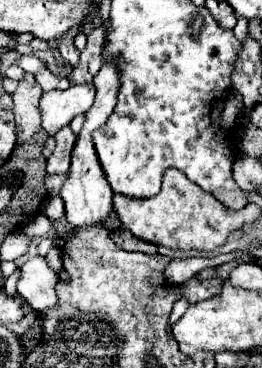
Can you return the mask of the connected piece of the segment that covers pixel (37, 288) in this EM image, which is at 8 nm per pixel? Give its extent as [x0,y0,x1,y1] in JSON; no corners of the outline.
[18,257,60,311]

